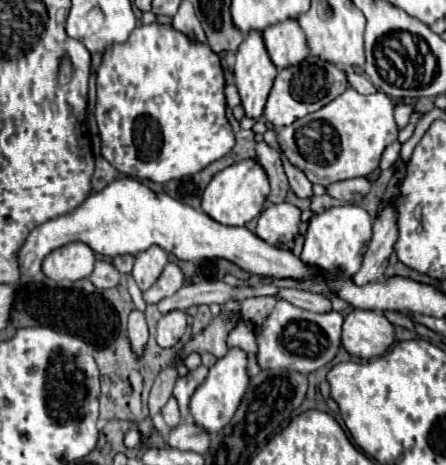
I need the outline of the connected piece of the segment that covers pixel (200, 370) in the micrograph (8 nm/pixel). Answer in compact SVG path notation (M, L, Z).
M198 366L196 370L192 370L192 372L188 372L186 376L182 376L182 378L176 380L176 386L174 386L174 398L178 400L182 418L186 418L186 416L190 414L188 402L190 402L194 390L204 382L206 376L208 376L208 368L206 368L206 366Z

